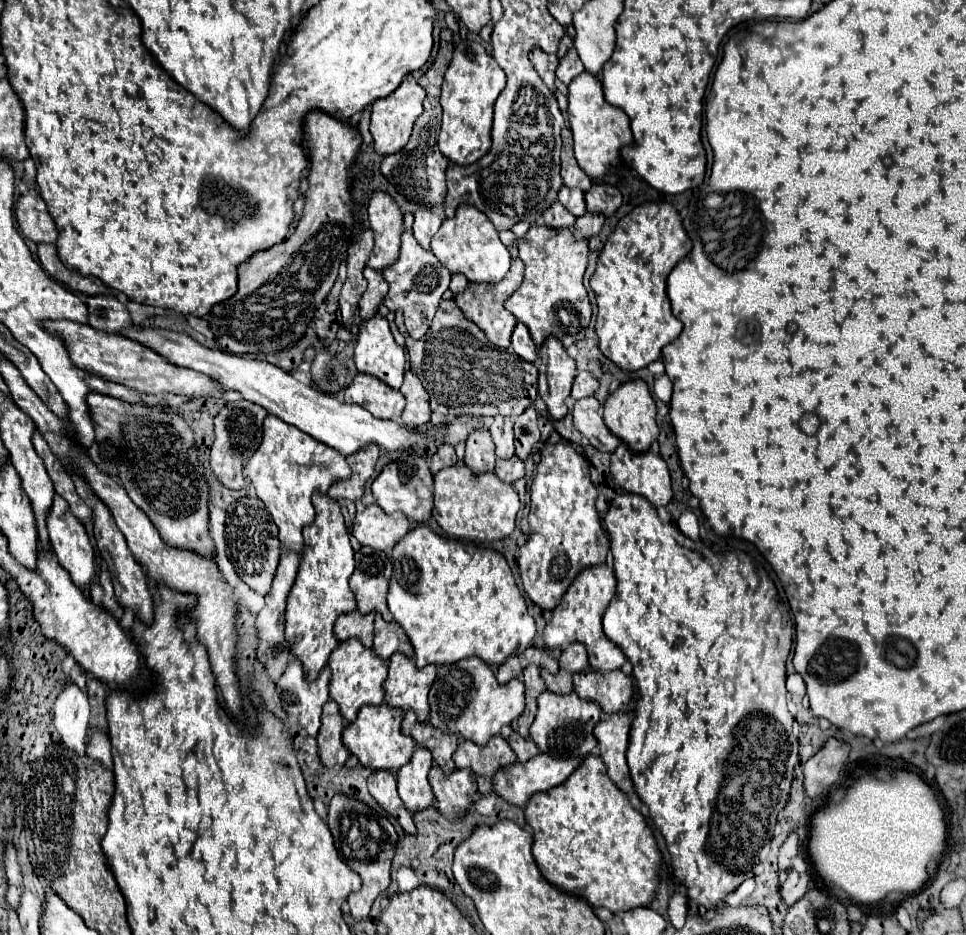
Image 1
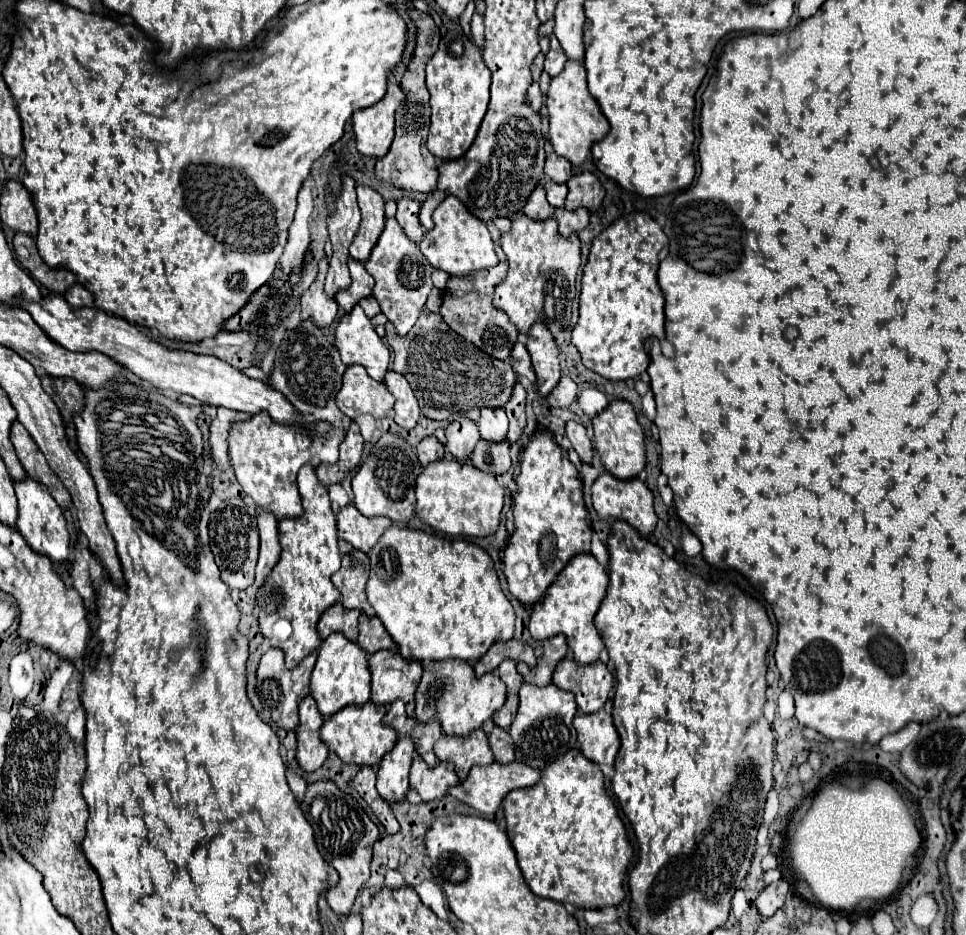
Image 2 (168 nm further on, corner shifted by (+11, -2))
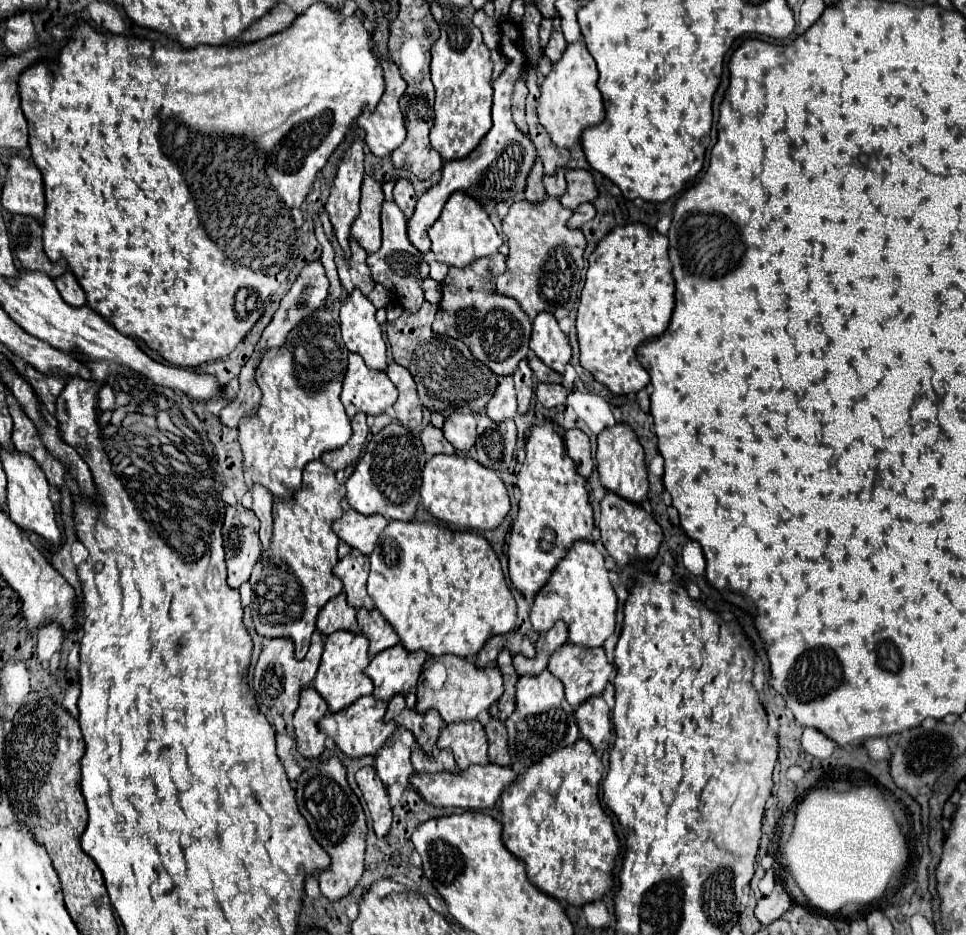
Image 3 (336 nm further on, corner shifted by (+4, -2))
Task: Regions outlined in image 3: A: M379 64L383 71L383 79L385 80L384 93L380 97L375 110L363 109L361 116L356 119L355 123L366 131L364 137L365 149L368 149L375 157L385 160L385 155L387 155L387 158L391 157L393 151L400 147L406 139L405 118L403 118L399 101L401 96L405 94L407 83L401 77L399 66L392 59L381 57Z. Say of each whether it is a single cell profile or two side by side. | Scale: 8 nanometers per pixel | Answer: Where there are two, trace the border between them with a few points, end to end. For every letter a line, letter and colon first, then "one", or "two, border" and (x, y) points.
A: one

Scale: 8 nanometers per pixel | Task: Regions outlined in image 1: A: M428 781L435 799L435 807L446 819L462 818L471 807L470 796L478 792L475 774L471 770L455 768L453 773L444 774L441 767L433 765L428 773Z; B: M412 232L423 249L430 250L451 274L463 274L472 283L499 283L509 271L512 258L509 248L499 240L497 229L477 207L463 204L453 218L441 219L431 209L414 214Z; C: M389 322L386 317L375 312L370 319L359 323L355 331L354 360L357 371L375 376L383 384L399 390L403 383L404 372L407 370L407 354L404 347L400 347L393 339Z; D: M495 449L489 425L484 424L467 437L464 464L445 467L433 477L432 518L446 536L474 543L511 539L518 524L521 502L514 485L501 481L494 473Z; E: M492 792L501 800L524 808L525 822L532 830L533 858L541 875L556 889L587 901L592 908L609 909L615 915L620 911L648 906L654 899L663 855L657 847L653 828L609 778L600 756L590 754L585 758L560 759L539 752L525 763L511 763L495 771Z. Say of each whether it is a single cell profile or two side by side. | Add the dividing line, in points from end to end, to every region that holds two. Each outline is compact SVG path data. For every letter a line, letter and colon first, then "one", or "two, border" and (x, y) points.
A: one
B: two, border (444, 220), (430, 238), (430, 249)
C: one
D: two, border (463, 464), (466, 464), (476, 473), (493, 472)
E: two, border (582, 758), (563, 782), (533, 794), (526, 801), (524, 807)

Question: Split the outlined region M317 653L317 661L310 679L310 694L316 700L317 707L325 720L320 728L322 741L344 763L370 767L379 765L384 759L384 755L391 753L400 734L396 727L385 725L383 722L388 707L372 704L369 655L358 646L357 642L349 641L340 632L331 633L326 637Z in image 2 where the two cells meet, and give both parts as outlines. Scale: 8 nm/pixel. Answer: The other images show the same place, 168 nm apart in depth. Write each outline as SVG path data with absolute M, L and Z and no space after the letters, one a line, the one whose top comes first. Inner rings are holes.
M340 632L331 633L317 650L317 661L310 679L310 694L324 720L348 705L367 703L371 700L371 672L369 655Z
M372 700L363 704L348 705L325 720L320 728L320 737L329 750L344 763L370 767L379 765L384 755L391 753L400 736L396 727L385 725L383 722L387 709L387 706L372 704Z

